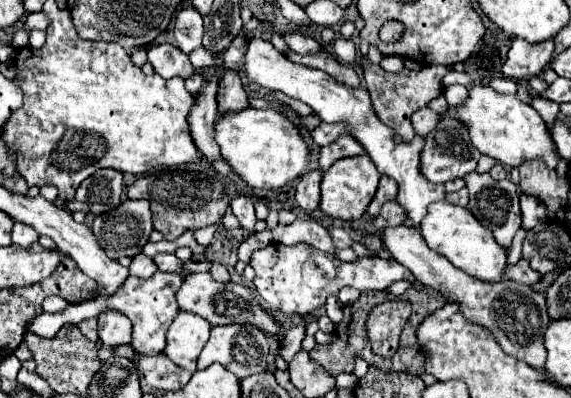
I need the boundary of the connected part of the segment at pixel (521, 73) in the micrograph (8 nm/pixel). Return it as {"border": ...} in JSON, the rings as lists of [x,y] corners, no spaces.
{"border":[[[513,39],[509,57],[503,65],[503,75],[509,79],[527,79],[539,75],[553,57],[553,39],[541,43],[527,43],[525,39]]]}

